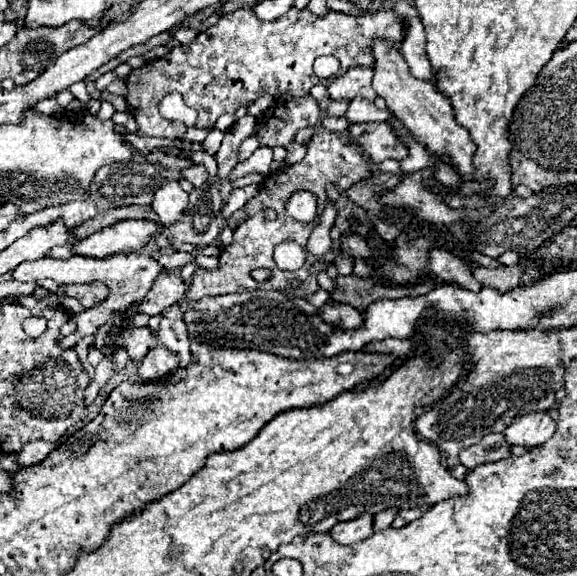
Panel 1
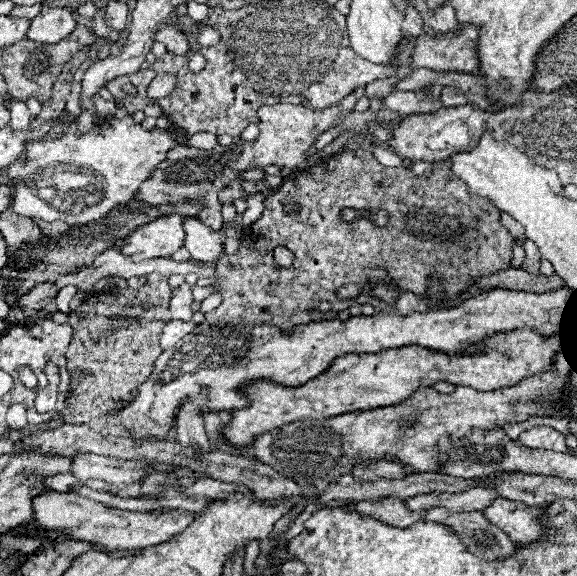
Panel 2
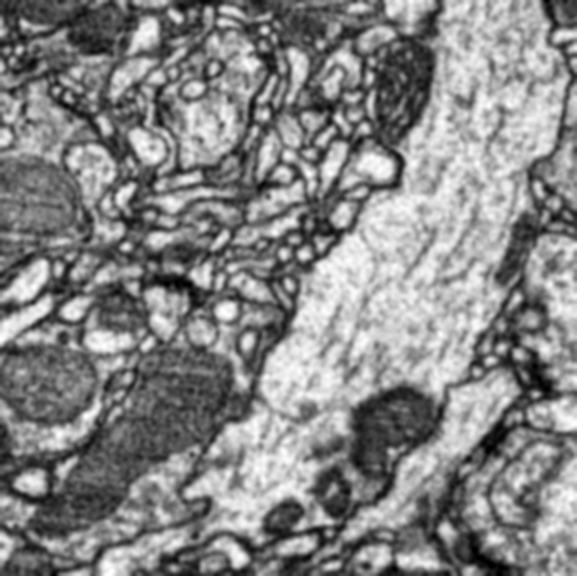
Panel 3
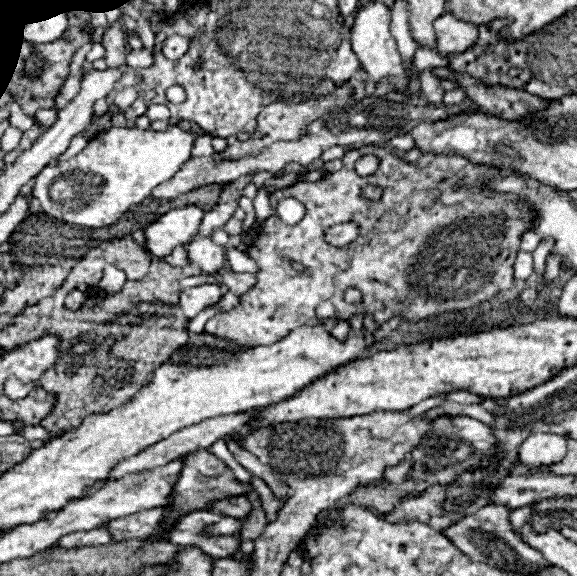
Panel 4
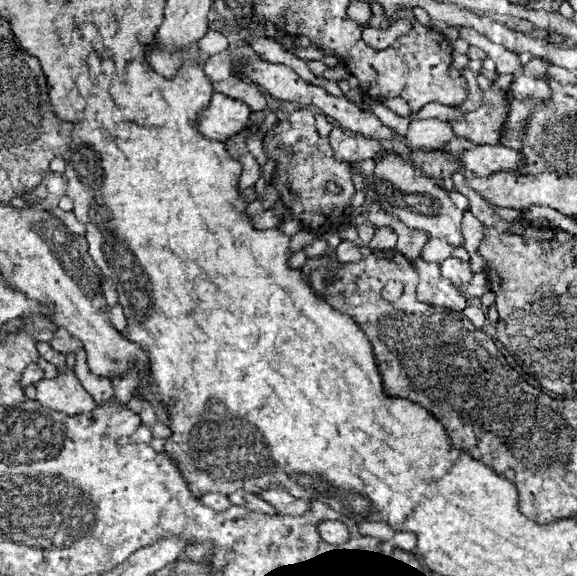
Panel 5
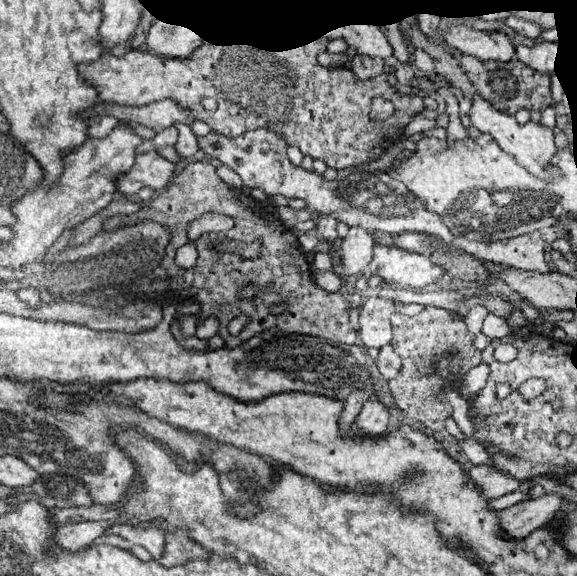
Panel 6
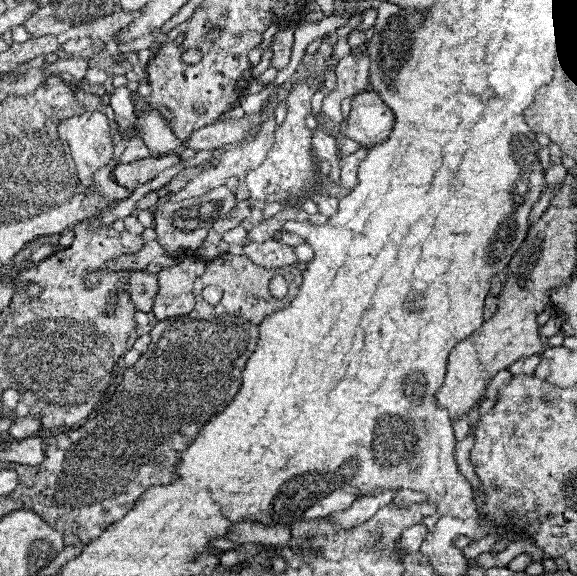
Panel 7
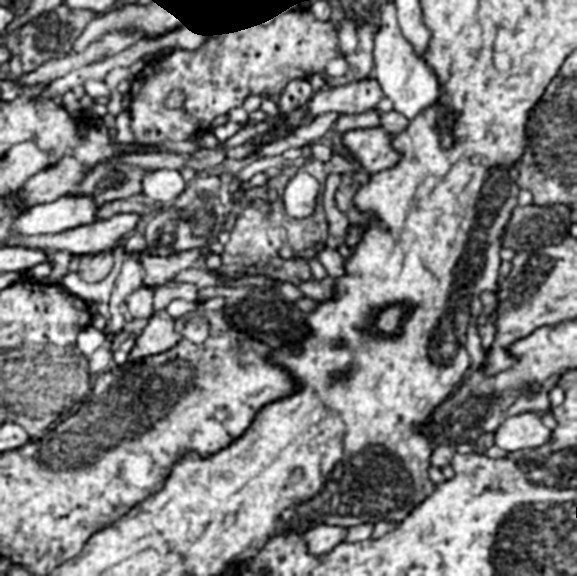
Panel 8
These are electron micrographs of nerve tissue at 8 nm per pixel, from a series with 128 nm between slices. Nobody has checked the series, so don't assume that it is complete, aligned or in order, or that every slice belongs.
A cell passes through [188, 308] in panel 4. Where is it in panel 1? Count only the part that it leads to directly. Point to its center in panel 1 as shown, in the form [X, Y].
[168, 290]

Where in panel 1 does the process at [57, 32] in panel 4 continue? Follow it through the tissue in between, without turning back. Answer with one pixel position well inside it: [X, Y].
[48, 8]

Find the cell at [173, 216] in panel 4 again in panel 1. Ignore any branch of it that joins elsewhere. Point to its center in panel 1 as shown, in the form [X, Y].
[124, 236]

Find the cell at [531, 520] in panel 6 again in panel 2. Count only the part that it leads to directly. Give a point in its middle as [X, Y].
[75, 518]

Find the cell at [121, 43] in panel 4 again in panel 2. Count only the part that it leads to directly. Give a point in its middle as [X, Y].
[117, 15]

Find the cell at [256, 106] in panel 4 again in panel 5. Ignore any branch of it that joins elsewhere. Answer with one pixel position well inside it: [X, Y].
[416, 68]

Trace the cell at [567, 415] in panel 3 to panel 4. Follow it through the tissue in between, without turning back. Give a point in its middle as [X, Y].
[539, 449]

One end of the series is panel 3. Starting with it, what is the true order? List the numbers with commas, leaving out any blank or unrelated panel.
3, 7, 5, 8, 1, 6, 2, 4

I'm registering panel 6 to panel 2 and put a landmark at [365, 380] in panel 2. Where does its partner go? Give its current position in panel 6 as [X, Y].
[190, 410]

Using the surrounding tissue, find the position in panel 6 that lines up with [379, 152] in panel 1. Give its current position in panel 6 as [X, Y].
[155, 188]

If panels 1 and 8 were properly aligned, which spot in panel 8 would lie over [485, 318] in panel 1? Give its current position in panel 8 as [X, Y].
[480, 326]

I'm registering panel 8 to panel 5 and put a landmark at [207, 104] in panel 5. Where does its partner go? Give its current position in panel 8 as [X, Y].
[377, 140]

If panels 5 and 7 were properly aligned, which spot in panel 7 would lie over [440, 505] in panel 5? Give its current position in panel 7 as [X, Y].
[200, 519]

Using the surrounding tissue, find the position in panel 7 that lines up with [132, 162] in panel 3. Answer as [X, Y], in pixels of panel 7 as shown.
[132, 131]

